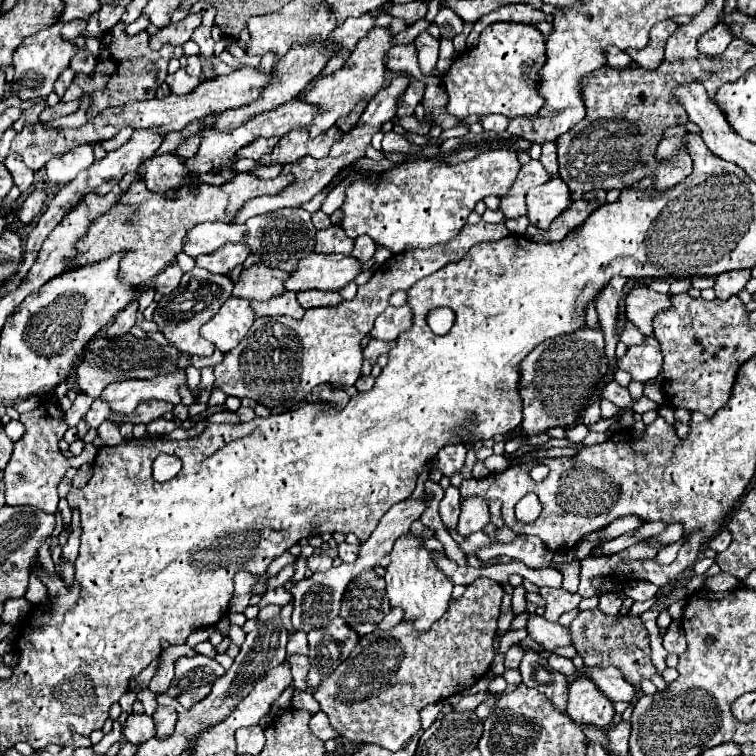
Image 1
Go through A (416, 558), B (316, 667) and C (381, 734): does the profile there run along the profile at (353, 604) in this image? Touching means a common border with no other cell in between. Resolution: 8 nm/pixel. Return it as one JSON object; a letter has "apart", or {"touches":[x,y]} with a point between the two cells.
{"A":{"touches":[385,592]},"B":{"touches":[348,626]},"C":{"touches":[368,633]}}

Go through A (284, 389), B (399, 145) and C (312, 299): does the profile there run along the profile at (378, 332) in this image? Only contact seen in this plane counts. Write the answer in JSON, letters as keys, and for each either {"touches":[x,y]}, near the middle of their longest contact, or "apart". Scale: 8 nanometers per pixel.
{"A":{"touches":[375,319]},"B":"apart","C":"apart"}

